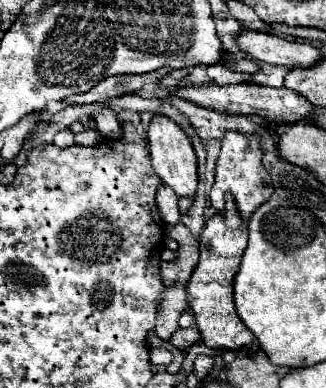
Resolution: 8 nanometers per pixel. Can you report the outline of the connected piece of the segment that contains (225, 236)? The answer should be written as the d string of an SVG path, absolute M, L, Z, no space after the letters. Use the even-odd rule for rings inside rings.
M231 195L225 197L223 213L215 213L213 217L207 219L203 233L199 235L199 241L201 241L201 259L187 283L187 299L195 313L195 323L207 347L239 351L241 347L251 345L249 337L253 337L253 333L239 319L233 303L233 279L239 269L241 255L247 247L247 223L241 219L235 199Z

